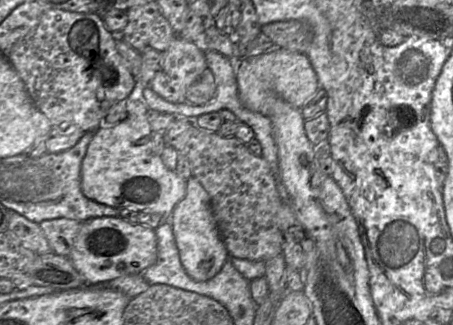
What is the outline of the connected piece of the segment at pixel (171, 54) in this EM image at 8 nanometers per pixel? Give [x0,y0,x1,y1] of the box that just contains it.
[150,35,208,103]

